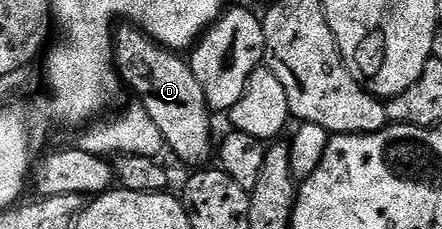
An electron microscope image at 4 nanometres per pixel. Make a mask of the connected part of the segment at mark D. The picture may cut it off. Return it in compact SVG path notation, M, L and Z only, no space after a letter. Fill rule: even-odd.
M122 25L115 30L114 61L123 84L142 98L140 106L156 121L156 129L160 129L168 151L190 169L205 168L216 151L216 139L210 136L212 112L189 62L179 52L168 50L133 25Z

